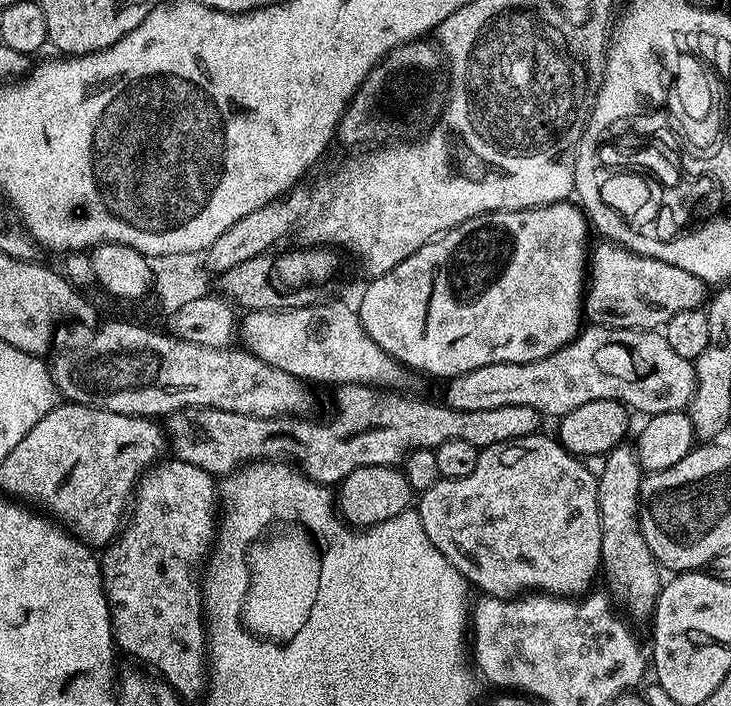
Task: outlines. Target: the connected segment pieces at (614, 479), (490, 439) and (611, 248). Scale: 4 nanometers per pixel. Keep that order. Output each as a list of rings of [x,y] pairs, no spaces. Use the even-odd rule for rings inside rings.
[[[621,446],[612,449],[603,457],[604,469],[598,472],[598,510],[602,526],[602,554],[606,567],[606,576],[612,583],[611,591],[615,599],[628,607],[627,615],[633,621],[651,621],[652,612],[660,597],[662,587],[662,569],[656,563],[646,538],[642,538],[640,529],[640,481],[642,469],[636,449],[632,446]]]
[[[342,384],[335,389],[336,392],[336,413],[329,420],[304,420],[305,418],[273,418],[271,420],[263,420],[257,416],[247,416],[246,414],[238,414],[230,410],[218,410],[217,408],[183,408],[181,412],[174,412],[166,420],[166,432],[171,437],[170,444],[176,447],[174,452],[175,459],[185,460],[194,466],[198,466],[202,470],[213,474],[225,472],[231,474],[245,465],[253,462],[263,461],[265,458],[280,458],[280,455],[293,456],[295,463],[302,466],[304,475],[310,477],[311,480],[325,486],[339,485],[341,480],[345,480],[354,470],[358,470],[362,466],[396,466],[407,457],[408,453],[413,452],[416,448],[430,448],[435,450],[438,446],[442,446],[442,442],[450,442],[450,438],[462,438],[466,442],[470,442],[475,448],[488,448],[491,444],[498,442],[506,442],[514,438],[526,438],[527,436],[537,435],[541,431],[540,420],[542,414],[538,410],[534,410],[534,406],[498,406],[496,410],[456,410],[447,408],[443,402],[431,404],[428,400],[411,400],[410,397],[404,396],[408,394],[389,394],[384,390],[377,390],[375,387],[367,384]]]
[[[600,243],[604,244],[597,248],[595,245],[590,252],[584,293],[584,316],[592,319],[589,321],[593,325],[656,330],[674,318],[674,314],[699,308],[705,303],[705,281],[694,274],[647,254],[635,256],[631,247],[621,243]]]

